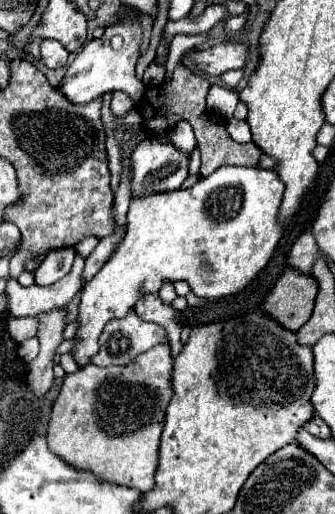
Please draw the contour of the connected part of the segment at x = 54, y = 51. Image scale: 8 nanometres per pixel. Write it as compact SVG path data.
M44 39L40 45L40 51L42 51L42 63L48 69L58 69L58 67L66 65L66 61L68 61L68 51L58 41Z

